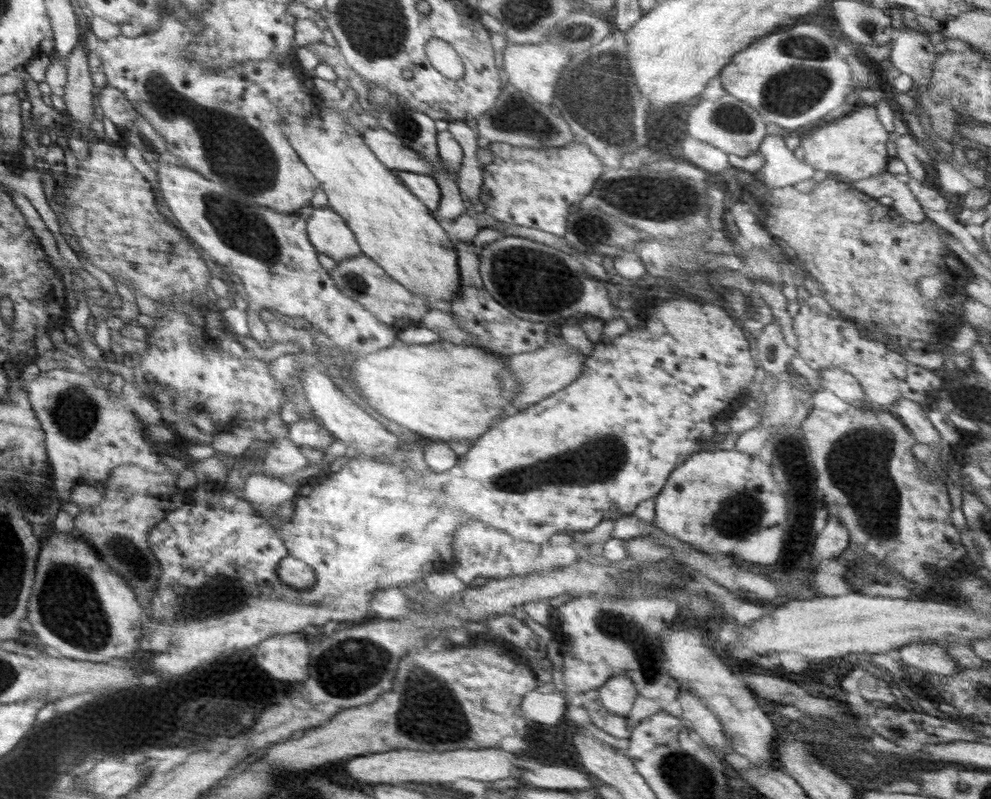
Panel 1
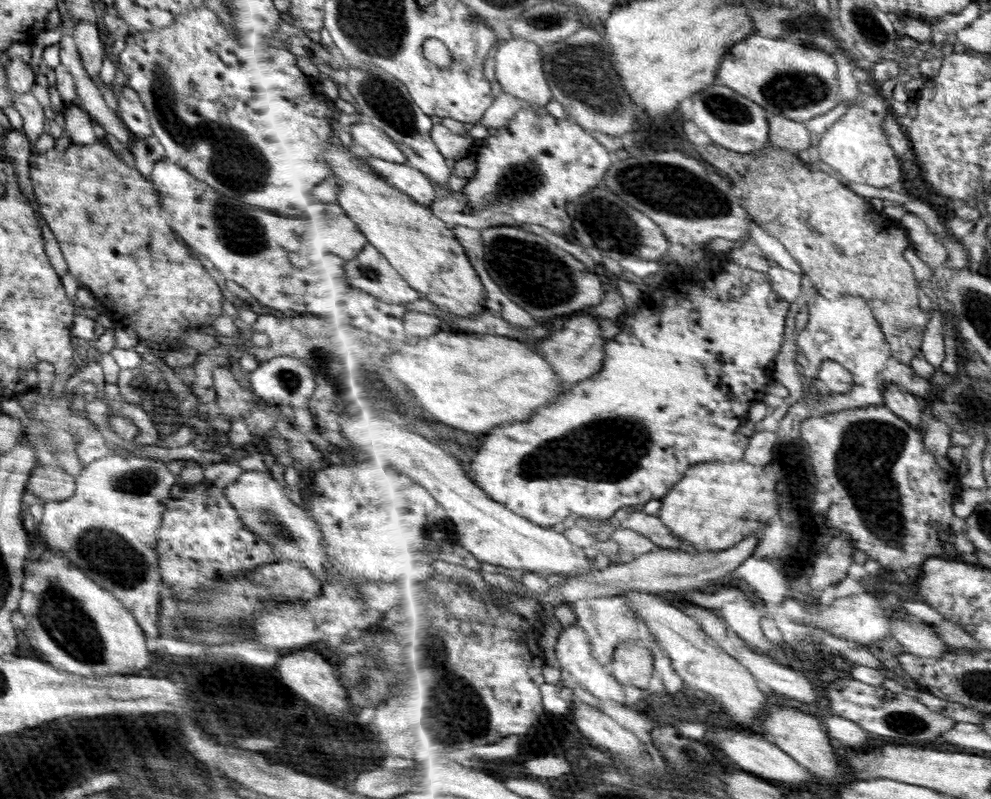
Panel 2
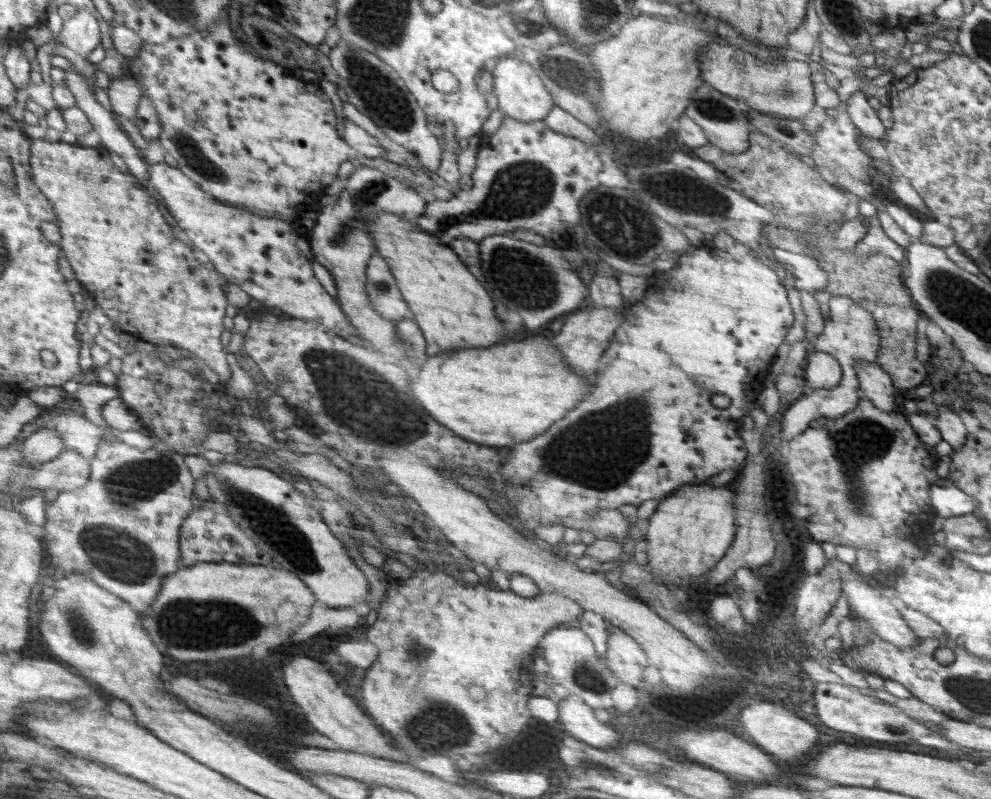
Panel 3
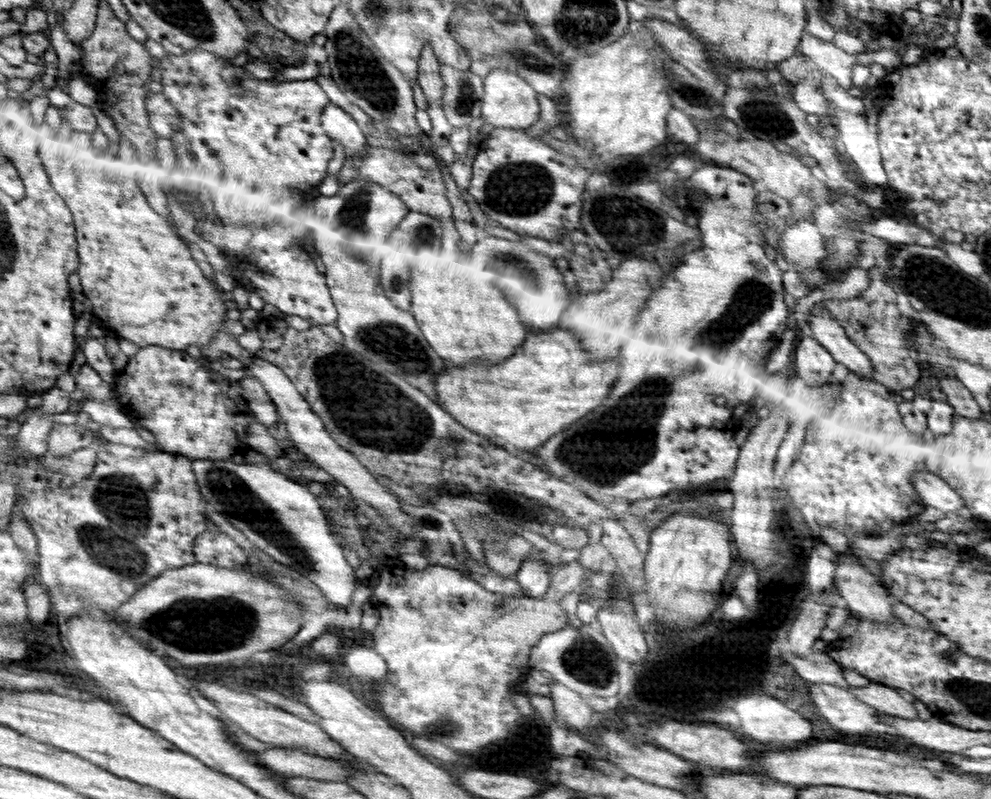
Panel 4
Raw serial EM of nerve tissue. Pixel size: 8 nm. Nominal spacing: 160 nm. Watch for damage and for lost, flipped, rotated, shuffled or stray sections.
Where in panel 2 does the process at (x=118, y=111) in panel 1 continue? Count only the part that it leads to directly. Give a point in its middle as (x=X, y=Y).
(x=131, y=109)

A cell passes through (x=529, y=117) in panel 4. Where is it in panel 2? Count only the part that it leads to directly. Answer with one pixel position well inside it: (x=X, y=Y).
(x=519, y=63)

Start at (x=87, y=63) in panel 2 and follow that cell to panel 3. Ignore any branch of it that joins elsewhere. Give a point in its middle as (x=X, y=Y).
(x=81, y=33)

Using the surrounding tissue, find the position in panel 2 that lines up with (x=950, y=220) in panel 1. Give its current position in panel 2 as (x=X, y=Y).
(x=957, y=223)

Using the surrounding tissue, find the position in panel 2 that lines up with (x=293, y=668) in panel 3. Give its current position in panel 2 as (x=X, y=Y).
(x=302, y=671)

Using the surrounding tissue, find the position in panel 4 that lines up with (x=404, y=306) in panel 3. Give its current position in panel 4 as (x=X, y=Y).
(x=408, y=308)

